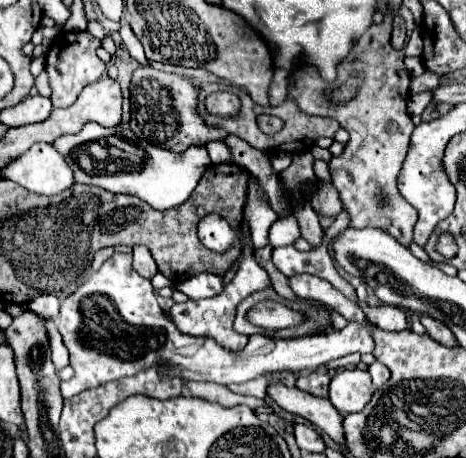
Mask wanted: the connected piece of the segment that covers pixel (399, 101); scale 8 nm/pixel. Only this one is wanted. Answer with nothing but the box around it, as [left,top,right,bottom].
[288,16,418,246]

